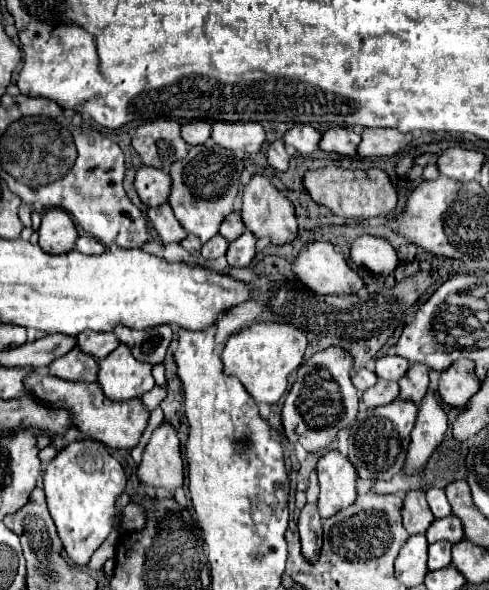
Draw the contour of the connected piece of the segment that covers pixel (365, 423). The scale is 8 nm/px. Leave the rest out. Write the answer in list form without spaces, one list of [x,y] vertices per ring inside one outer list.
[[[395,400],[387,406],[361,410],[357,414],[355,424],[351,428],[351,444],[347,458],[355,466],[359,478],[391,480],[397,472],[403,470],[415,418],[417,418],[417,406],[409,404],[407,400]]]

